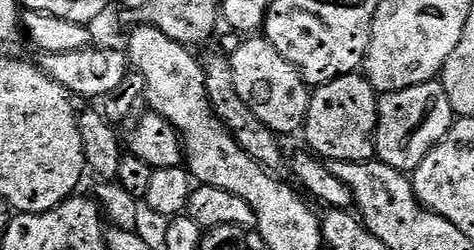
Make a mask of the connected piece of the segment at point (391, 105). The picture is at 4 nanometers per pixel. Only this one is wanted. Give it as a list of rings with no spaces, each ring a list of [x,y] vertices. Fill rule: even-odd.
[[[432,80],[413,88],[385,94],[379,100],[379,123],[375,133],[377,158],[404,172],[413,172],[429,156],[438,142],[450,132],[457,121],[453,104],[445,92],[442,81]]]

